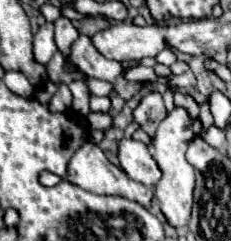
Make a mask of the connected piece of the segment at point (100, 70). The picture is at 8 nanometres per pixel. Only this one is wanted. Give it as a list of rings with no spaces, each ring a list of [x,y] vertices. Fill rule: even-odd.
[[[80,35],[72,43],[70,55],[64,61],[64,69],[68,69],[70,65],[82,69],[88,77],[98,77],[104,81],[114,81],[122,73],[122,63],[102,57],[86,35]]]

